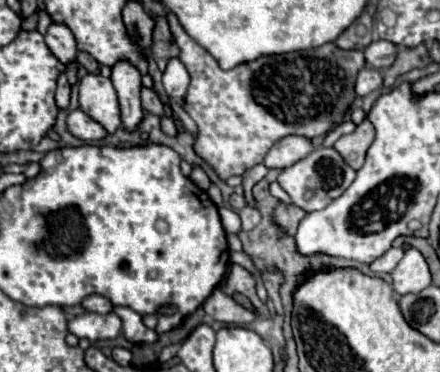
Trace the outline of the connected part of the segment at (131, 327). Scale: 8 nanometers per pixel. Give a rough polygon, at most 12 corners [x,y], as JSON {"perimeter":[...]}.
{"perimeter":[[114,306],[128,342],[154,344],[158,334],[142,324],[140,314]]}

